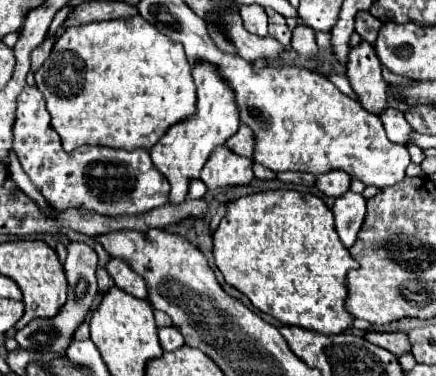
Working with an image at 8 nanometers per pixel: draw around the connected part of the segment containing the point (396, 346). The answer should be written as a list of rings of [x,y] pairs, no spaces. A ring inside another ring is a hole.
[[[367,331],[365,339],[395,353],[397,357],[409,351],[409,341],[405,333],[379,333],[379,331]]]

